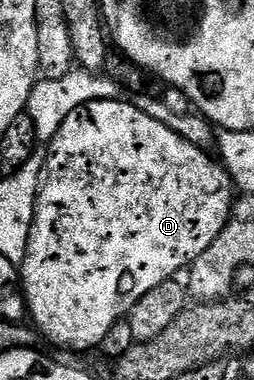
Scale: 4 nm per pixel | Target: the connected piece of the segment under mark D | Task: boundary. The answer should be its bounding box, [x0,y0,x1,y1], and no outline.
[19,99,235,349]

